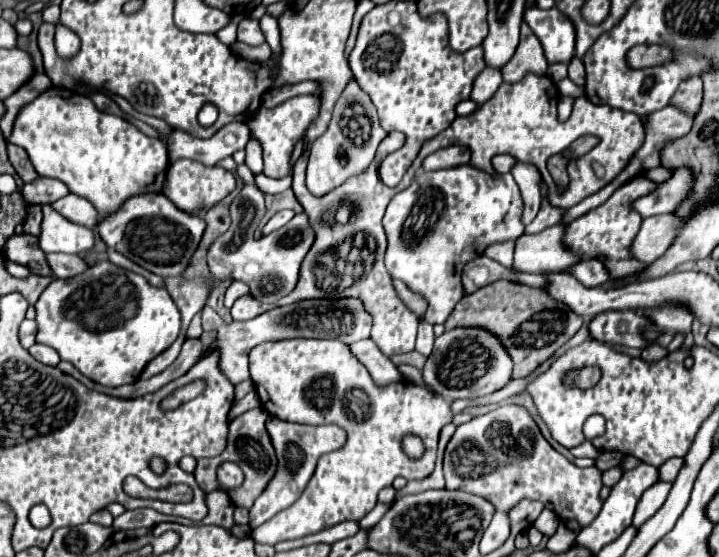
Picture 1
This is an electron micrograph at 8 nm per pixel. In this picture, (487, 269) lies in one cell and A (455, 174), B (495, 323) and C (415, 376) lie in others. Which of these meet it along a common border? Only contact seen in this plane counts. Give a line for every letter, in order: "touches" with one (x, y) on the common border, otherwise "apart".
A: touches (462, 270)
B: touches (505, 280)
C: apart

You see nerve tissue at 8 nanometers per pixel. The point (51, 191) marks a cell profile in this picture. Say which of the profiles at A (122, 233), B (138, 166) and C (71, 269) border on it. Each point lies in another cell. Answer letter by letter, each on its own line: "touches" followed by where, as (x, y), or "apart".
A: apart
B: touches (57, 180)
C: apart

